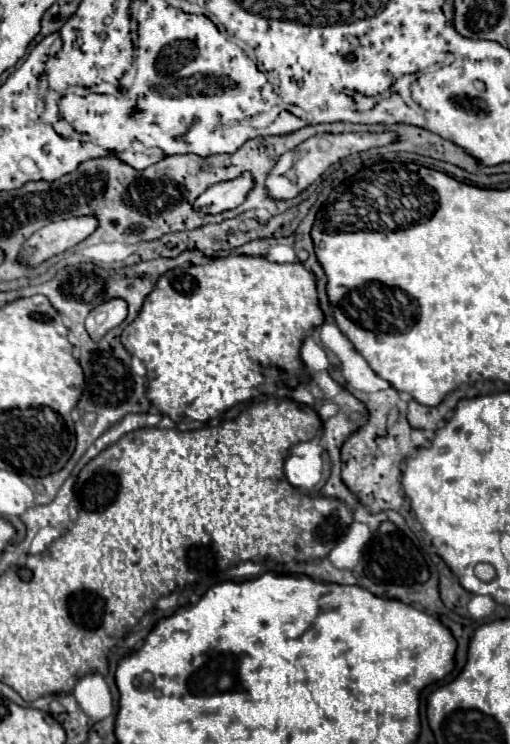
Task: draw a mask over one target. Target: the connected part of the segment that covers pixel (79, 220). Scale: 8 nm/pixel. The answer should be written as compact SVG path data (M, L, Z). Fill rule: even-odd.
M72 216L52 222L28 238L24 250L20 250L20 262L28 266L40 266L50 256L56 256L86 240L96 228L96 216Z

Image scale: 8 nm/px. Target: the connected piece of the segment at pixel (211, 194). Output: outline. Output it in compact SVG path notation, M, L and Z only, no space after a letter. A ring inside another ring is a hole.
M244 172L234 180L218 182L196 200L196 210L200 210L200 214L218 214L224 210L232 210L246 200L252 186L254 178L250 172Z

